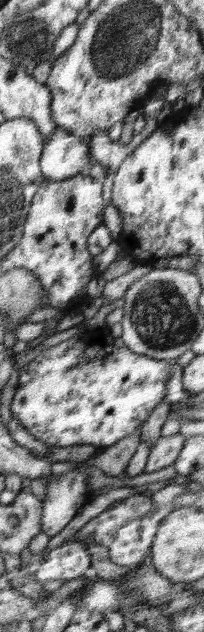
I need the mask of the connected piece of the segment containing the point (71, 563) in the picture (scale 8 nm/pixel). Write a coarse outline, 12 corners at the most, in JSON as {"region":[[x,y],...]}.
{"region":[[66,541],[47,553],[35,578],[70,581],[91,571],[89,548]]}

